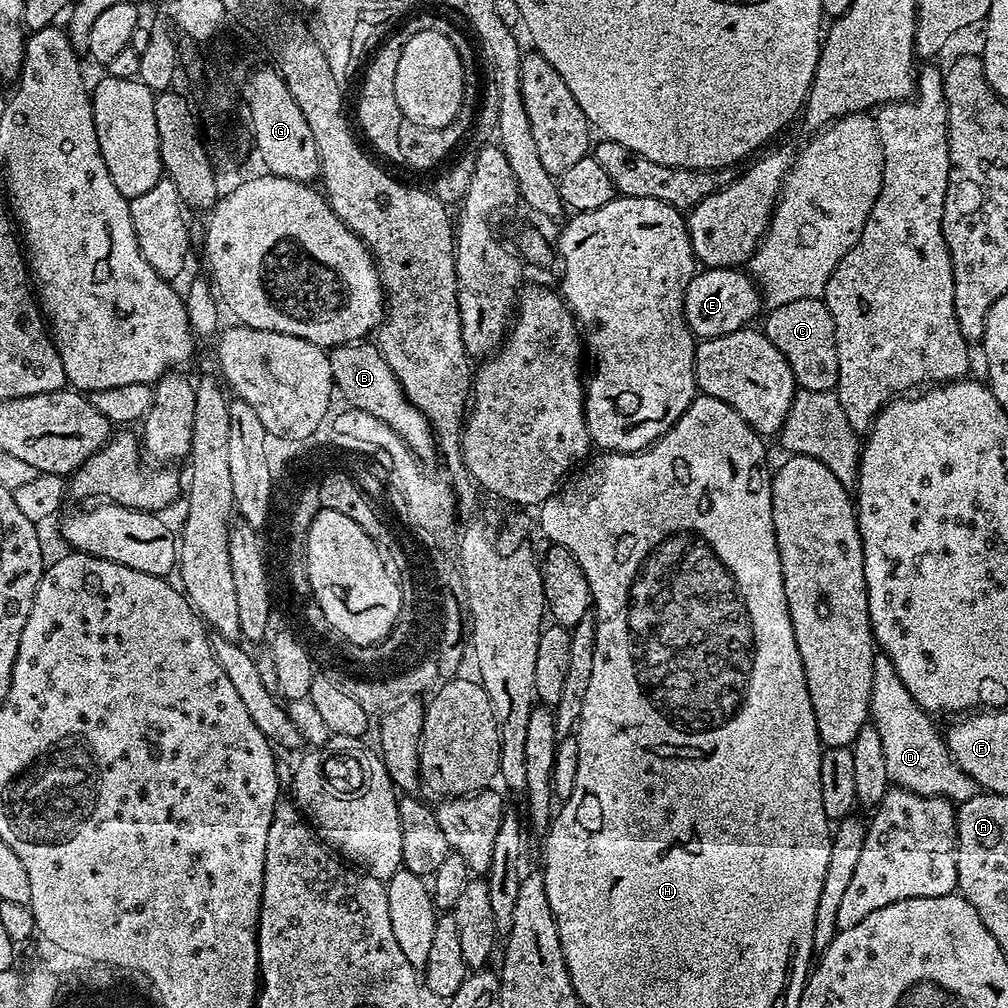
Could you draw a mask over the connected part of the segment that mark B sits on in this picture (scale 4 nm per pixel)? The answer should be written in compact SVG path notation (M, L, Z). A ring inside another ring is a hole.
M367 343L340 344L328 352L328 361L332 371L332 382L337 393L345 396L347 403L358 410L366 410L366 414L374 414L380 418L406 442L413 456L421 462L437 459L438 437L432 424L418 406L404 396L398 378L394 378L394 370L386 362L386 358L378 350L368 352Z

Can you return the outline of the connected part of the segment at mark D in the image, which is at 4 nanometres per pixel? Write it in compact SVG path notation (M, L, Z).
M883 654L874 662L874 686L872 687L871 727L882 734L882 746L886 750L886 774L897 788L905 788L923 796L943 796L957 805L965 804L970 798L981 795L979 784L958 766L948 752L947 739L932 725L933 717L923 712L910 698L910 690L898 678L894 662Z

